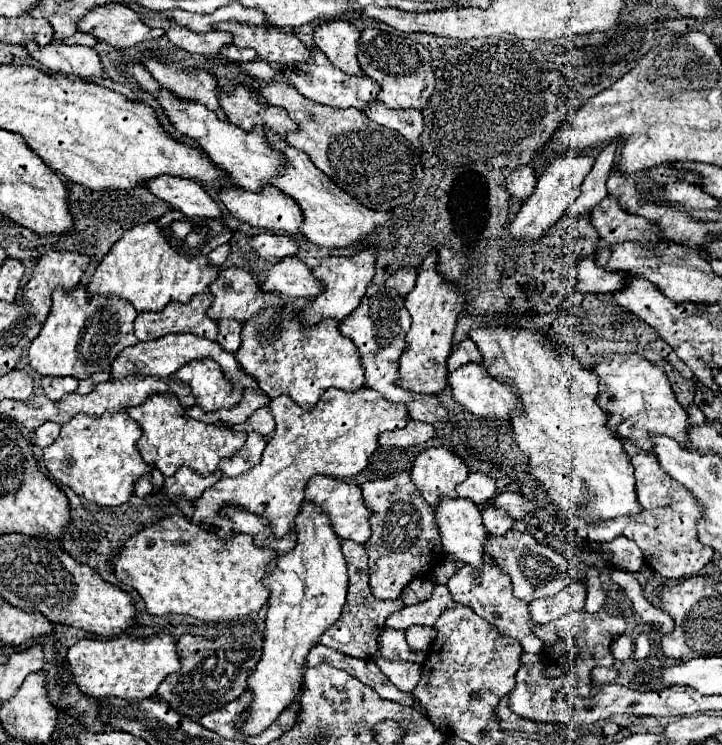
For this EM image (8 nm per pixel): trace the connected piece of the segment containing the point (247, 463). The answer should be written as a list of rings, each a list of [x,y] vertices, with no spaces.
[[[250,432],[244,446],[234,452],[234,456],[220,460],[220,470],[224,472],[224,476],[238,476],[250,468],[254,468],[264,452],[266,440],[264,436],[256,436],[256,432]]]

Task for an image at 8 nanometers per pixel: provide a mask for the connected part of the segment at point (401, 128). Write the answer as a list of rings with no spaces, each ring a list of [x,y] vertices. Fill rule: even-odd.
[[[374,100],[368,104],[368,108],[364,108],[366,116],[390,130],[396,130],[398,134],[402,134],[408,142],[412,142],[416,146],[416,150],[420,150],[420,132],[422,132],[422,114],[414,108],[406,108],[406,110],[394,110],[388,108],[384,102]]]

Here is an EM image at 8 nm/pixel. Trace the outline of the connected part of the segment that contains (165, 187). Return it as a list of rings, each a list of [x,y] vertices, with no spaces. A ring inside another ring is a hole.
[[[156,176],[150,178],[146,186],[152,194],[168,202],[172,208],[182,210],[186,216],[200,216],[200,218],[222,216],[218,204],[196,180],[186,180],[180,176]]]

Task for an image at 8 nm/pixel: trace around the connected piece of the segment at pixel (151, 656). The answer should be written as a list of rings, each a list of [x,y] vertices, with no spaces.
[[[160,632],[154,636],[138,638],[122,634],[112,640],[78,640],[74,646],[68,648],[68,666],[72,668],[72,676],[80,692],[86,696],[118,696],[124,700],[144,696],[154,696],[160,682],[180,668],[174,636],[170,632]]]

